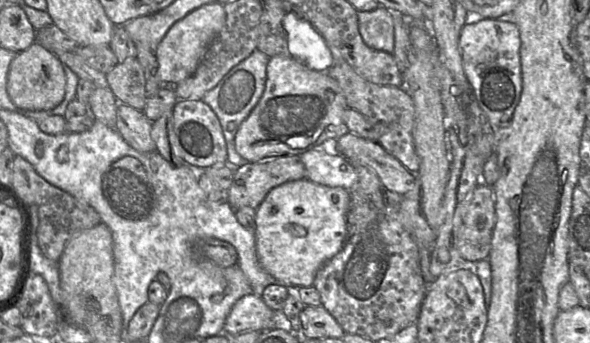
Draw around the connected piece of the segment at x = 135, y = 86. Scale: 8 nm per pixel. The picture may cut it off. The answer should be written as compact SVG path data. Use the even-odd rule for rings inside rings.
M136 58L117 63L106 73L106 79L118 101L143 111L147 100L145 76Z

